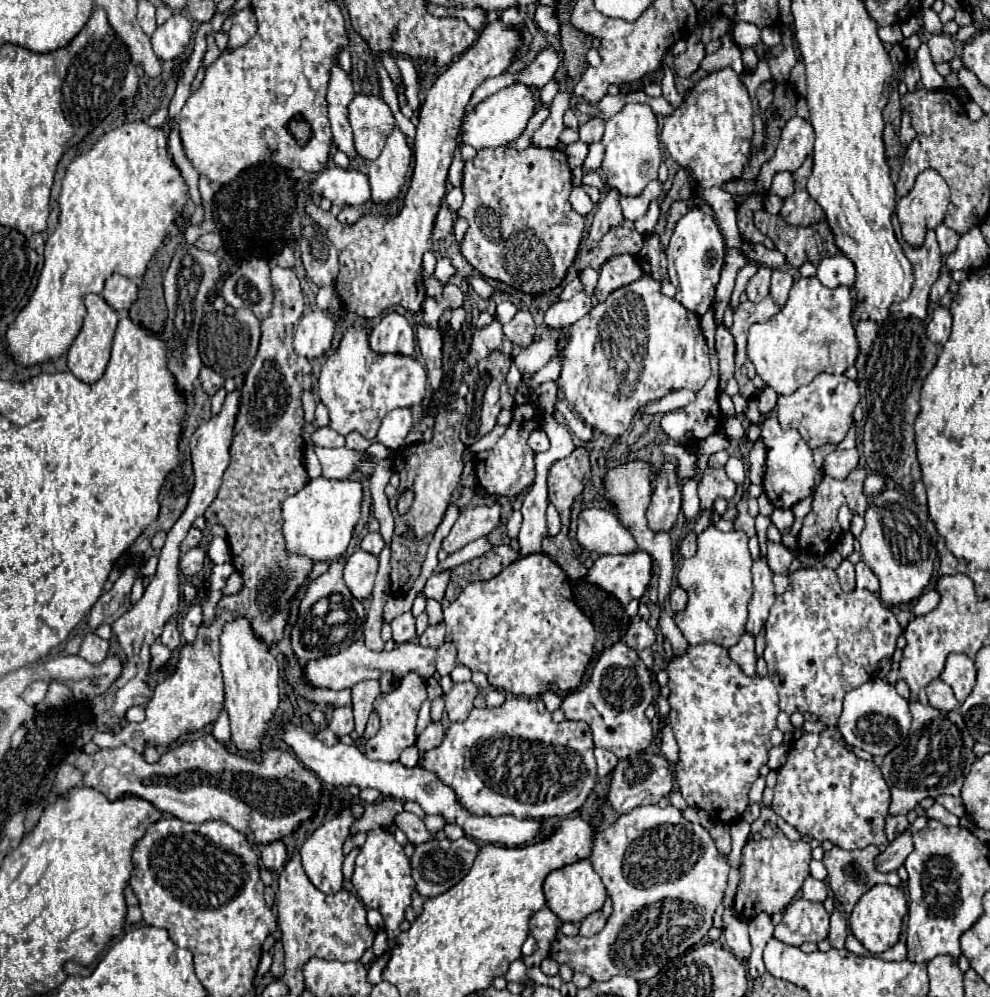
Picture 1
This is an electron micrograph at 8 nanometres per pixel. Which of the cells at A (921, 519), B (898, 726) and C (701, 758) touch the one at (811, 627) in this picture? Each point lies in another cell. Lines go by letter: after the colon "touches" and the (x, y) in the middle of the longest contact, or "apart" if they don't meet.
A: touches (883, 602)
B: touches (846, 694)
C: touches (776, 691)

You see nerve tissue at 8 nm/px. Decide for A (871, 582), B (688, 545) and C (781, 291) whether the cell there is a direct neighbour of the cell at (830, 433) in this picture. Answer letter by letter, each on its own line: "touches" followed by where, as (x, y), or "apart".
A: apart
B: apart
C: apart

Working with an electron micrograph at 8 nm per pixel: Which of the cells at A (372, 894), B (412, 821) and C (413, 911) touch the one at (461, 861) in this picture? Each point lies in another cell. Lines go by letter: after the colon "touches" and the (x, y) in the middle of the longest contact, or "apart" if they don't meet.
A: touches (411, 874)
B: touches (425, 841)
C: touches (420, 894)

